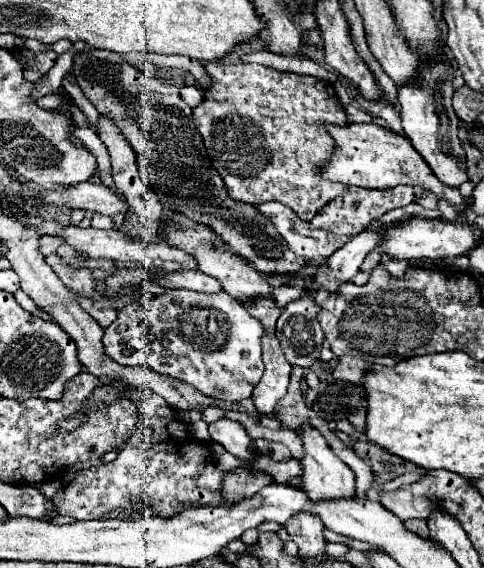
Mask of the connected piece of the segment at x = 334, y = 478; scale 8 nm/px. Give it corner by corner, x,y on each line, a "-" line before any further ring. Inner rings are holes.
304,426
300,432
300,438
304,442
304,458
300,460
304,466
304,492
314,502
322,500
350,500
354,498
354,472
326,446
326,440
314,430
312,426

